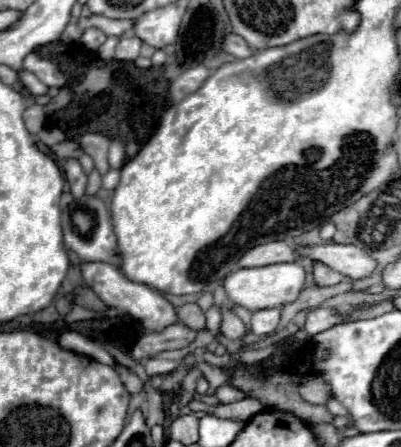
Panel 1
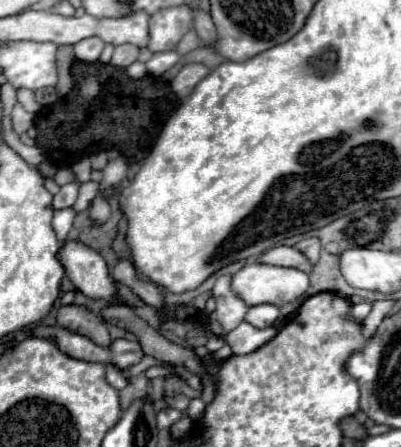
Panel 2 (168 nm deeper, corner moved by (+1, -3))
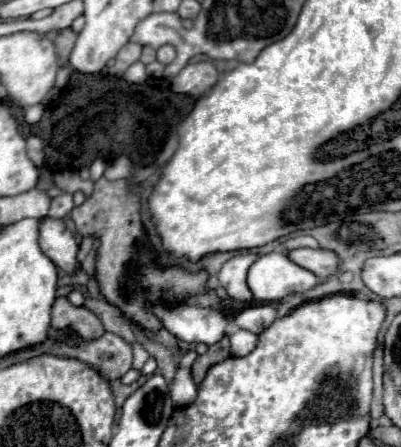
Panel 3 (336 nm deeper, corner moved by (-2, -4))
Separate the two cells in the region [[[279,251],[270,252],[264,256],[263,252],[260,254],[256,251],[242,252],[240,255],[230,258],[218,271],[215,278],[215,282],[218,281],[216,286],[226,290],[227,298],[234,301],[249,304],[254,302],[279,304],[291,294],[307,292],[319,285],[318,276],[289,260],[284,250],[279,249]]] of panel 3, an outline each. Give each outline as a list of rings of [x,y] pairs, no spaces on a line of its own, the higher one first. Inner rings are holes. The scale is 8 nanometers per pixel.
[[[287,253],[259,254],[247,272],[247,285],[255,303],[279,304],[285,297],[307,292],[319,285],[320,279],[309,270],[288,259]]]
[[[256,251],[242,252],[227,260],[218,271],[215,278],[215,282],[218,281],[216,286],[226,290],[228,299],[249,304],[254,303],[252,291],[247,285],[247,272],[257,258],[259,258],[259,254]]]

